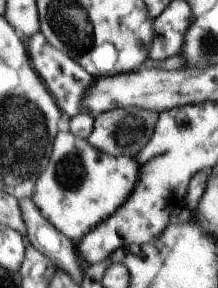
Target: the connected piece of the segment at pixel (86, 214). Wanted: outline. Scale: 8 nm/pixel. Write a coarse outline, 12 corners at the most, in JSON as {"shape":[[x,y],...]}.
{"shape":[[56,133],[30,200],[77,243],[126,200],[138,163]]}

